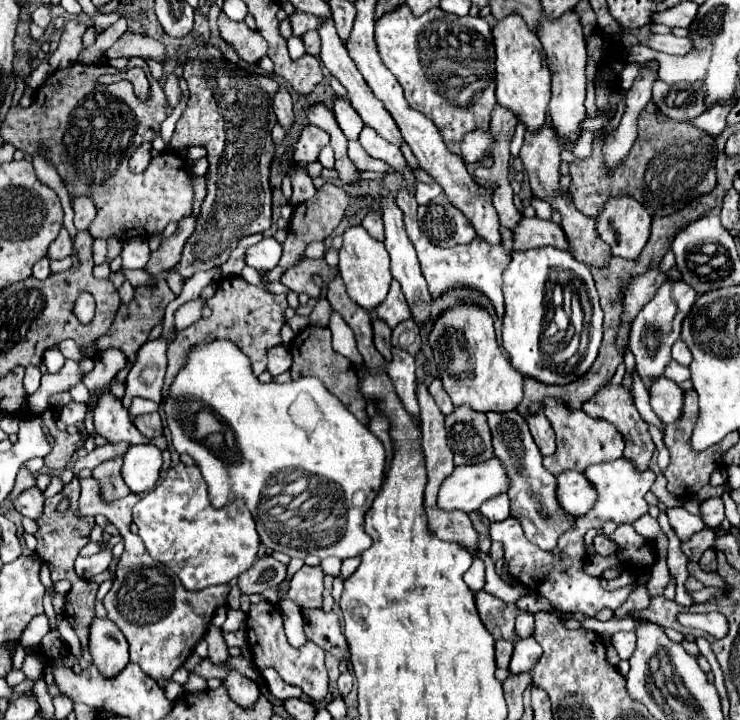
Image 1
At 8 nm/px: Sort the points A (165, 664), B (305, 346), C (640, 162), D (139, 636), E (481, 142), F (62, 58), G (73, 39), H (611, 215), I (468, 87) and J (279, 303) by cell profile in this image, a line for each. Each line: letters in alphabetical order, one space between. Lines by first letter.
A D
B
C
E
F G
H
I
J

